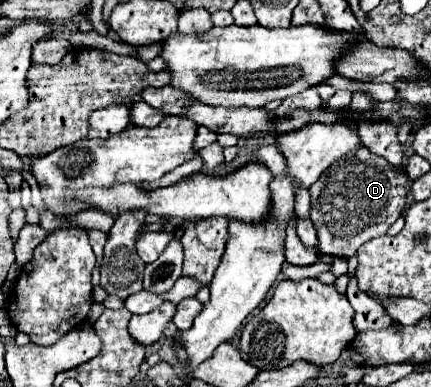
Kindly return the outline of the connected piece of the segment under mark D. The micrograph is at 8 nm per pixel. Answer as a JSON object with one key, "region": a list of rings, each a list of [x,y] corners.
{"region":[[[359,147],[353,155],[331,163],[327,171],[311,185],[311,211],[309,217],[317,229],[319,251],[333,257],[353,257],[357,249],[373,237],[385,235],[387,229],[401,217],[407,199],[407,177],[401,169]]]}

